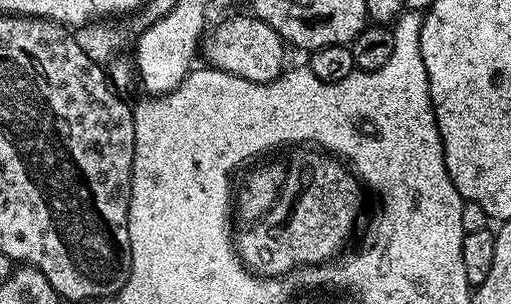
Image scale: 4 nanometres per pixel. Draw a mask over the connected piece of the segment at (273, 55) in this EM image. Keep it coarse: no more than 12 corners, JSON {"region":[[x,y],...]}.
{"region":[[233,16],[202,37],[205,63],[267,84],[286,41],[259,16]]}

